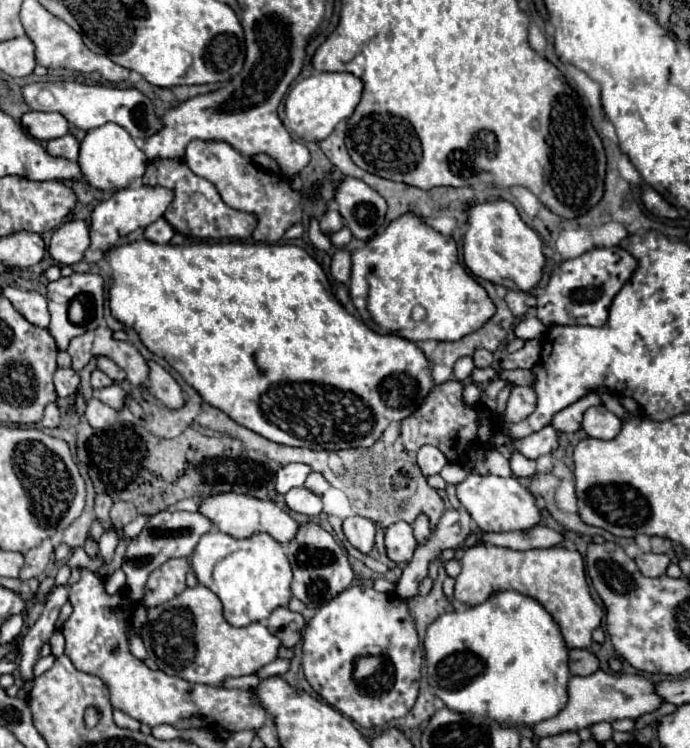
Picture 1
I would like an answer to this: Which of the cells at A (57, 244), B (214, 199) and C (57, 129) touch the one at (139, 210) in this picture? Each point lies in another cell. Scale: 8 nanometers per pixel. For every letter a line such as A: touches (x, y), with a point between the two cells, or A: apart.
A: touches (89, 238)
B: touches (162, 187)
C: apart

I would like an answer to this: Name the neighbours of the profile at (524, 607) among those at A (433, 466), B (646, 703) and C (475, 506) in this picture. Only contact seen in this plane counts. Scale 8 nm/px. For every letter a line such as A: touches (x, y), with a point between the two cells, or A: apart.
A: apart
B: touches (561, 709)
C: apart

